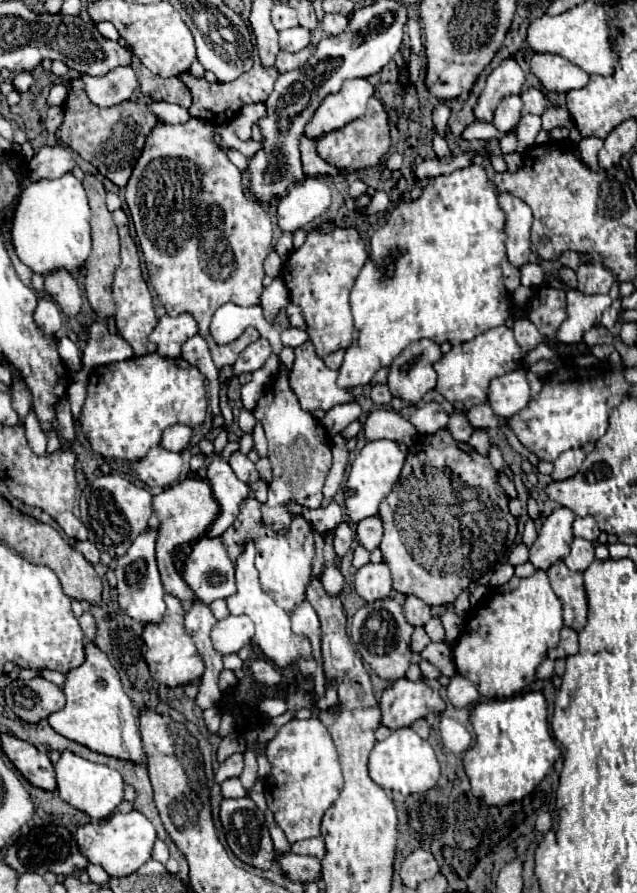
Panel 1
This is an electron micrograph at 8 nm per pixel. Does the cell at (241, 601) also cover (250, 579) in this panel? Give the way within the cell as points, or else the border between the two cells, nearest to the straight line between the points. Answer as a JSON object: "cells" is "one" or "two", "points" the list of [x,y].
{"cells":"one","points":[[244,590]]}

